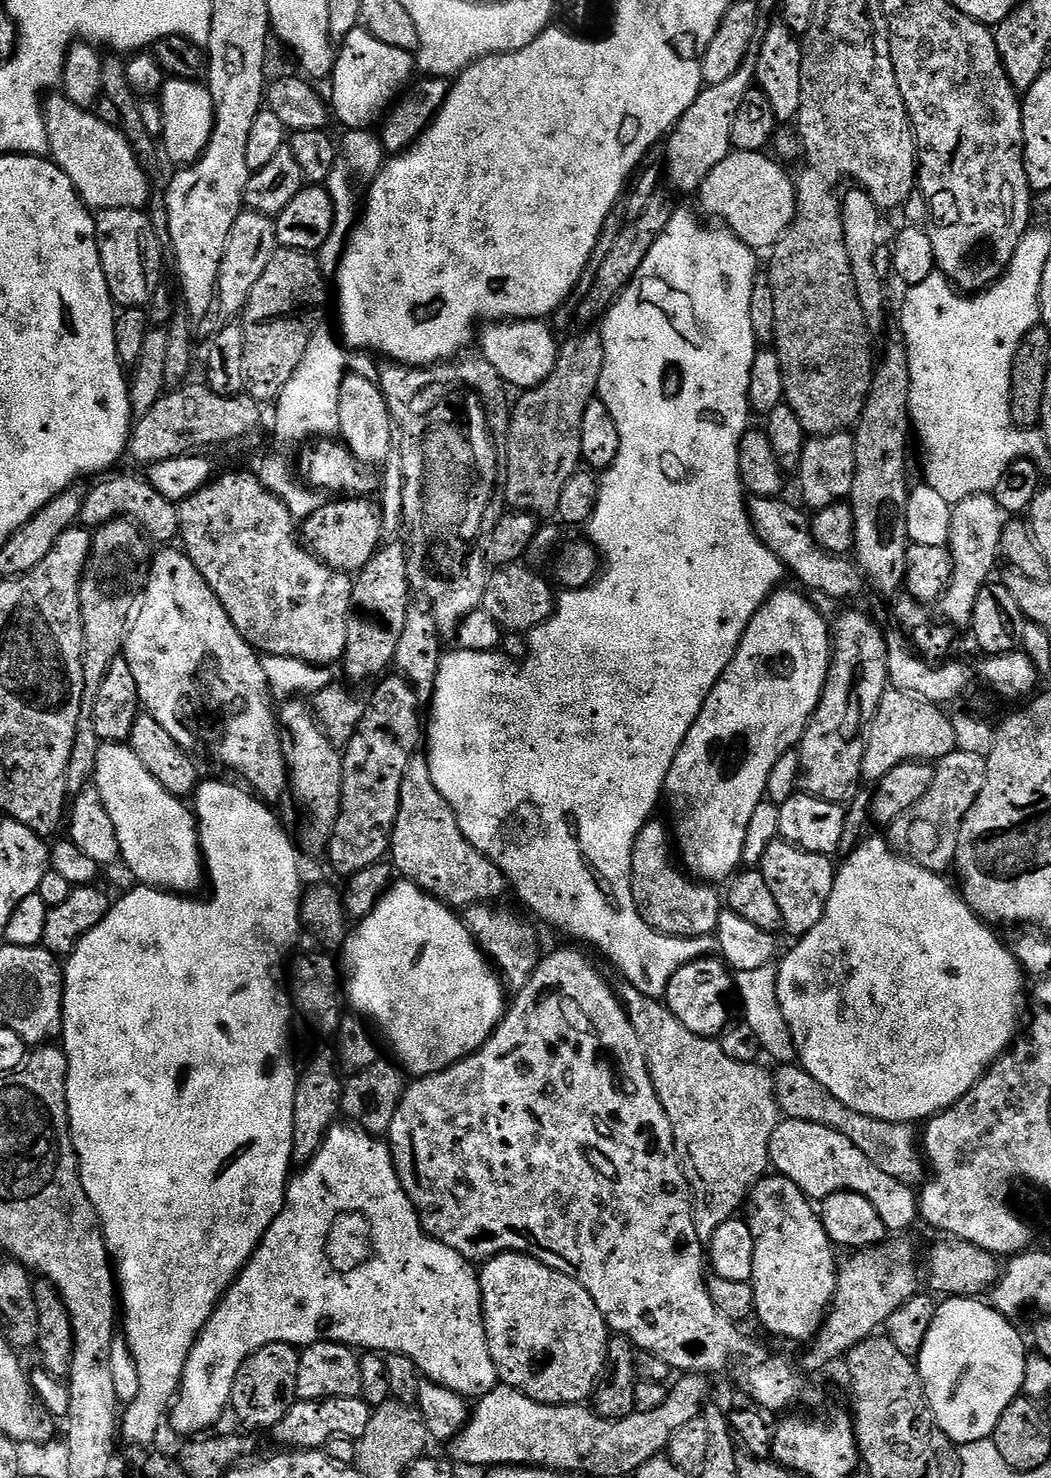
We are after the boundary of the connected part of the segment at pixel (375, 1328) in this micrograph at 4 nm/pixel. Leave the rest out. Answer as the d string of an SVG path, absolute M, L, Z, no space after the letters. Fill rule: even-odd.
M337 1123L328 1129L328 1135L324 1137L318 1154L314 1154L312 1161L299 1169L300 1173L297 1176L295 1173L289 1179L288 1190L284 1193L284 1205L274 1218L270 1230L266 1230L263 1242L256 1248L255 1254L240 1272L236 1283L228 1289L224 1299L216 1305L212 1317L208 1319L208 1324L194 1342L194 1346L186 1358L186 1366L180 1379L179 1393L170 1409L172 1428L178 1435L192 1436L188 1438L199 1437L201 1434L207 1433L204 1432L207 1428L214 1427L223 1418L224 1411L226 1413L229 1411L234 1378L238 1378L238 1370L242 1366L242 1362L246 1362L246 1358L250 1354L262 1350L262 1346L267 1344L307 1346L331 1341L334 1344L349 1345L356 1350L408 1356L431 1383L446 1386L446 1390L454 1390L459 1396L465 1398L485 1396L491 1388L497 1387L496 1367L494 1366L494 1358L490 1358L490 1346L484 1325L484 1296L480 1292L480 1278L473 1261L458 1254L453 1248L443 1244L441 1240L433 1240L425 1232L424 1227L420 1224L420 1215L413 1208L412 1203L408 1201L404 1187L400 1185L400 1179L392 1161L392 1149L388 1147L387 1143L383 1139L369 1136L367 1132L361 1132L355 1126L343 1123Z

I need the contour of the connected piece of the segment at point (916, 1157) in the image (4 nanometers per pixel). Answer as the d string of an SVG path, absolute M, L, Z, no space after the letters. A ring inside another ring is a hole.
M830 1094L824 1096L824 1112L812 1112L812 1122L830 1130L838 1130L838 1134L846 1134L846 1138L850 1138L850 1142L854 1142L854 1146L858 1146L858 1150L862 1150L862 1154L866 1154L866 1158L870 1158L870 1162L882 1170L882 1174L890 1174L890 1178L898 1178L903 1184L915 1185L925 1175L926 1164L918 1143L918 1132L912 1129L915 1127L911 1123L895 1124L889 1120L863 1116Z

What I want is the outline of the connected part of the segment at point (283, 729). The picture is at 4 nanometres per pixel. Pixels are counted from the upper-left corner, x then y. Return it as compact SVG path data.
M288 698L278 708L278 727L280 729L280 753L288 767L288 786L290 796L296 799L300 812L308 825L300 832L298 844L308 852L323 853L332 837L332 828L338 818L342 802L342 774L344 761L341 749L336 748L326 738L318 726L316 717L307 703L300 698Z

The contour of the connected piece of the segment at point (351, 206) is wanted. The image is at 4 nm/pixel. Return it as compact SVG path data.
M348 130L343 133L344 144L339 145L338 156L334 162L334 170L330 178L326 181L326 187L331 194L334 202L334 226L330 230L330 238L321 246L318 259L320 262L320 271L324 274L335 273L340 260L344 256L344 247L348 244L348 237L358 219L358 200L356 204L356 191L360 184L367 186L371 184L372 179L379 174L381 168L386 163L386 153L384 145L380 142L380 137L372 130Z

